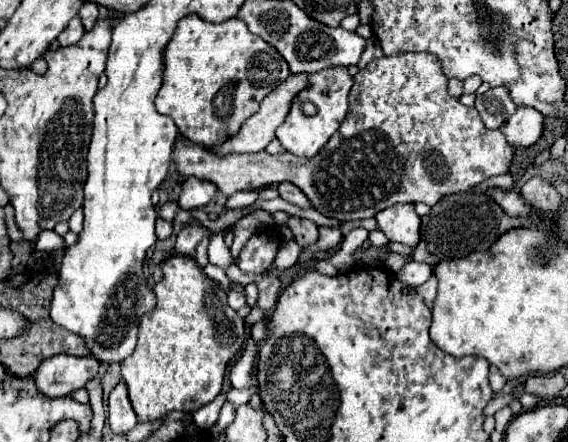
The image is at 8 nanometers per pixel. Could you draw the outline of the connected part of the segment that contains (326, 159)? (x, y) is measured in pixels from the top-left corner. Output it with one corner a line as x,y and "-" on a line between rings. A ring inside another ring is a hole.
406,52
396,56
374,58
364,70
354,76
354,86
348,96
348,114
330,138
330,142
314,158
296,158
294,154
232,154
216,156
216,152
188,142
186,136
176,138
172,162
182,176
196,176
214,182
226,196
238,190
260,190
280,182
296,184
312,202
312,206
330,218
348,222
372,218
376,212
394,204
424,202
434,206
442,196
466,192
490,176
504,174
512,164
514,148
504,140
500,130
488,130
476,108
466,108
460,100
448,94
448,78
444,78
438,56
430,52

